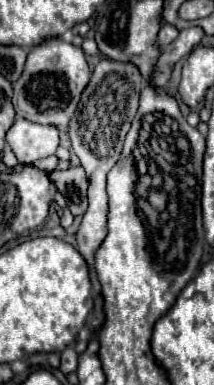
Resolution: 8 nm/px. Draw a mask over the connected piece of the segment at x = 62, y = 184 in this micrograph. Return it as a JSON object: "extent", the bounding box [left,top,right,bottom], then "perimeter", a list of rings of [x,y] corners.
{"extent":[48,166,88,216],"perimeter":[[[72,166],[72,168],[66,168],[66,170],[52,170],[48,176],[54,182],[54,186],[58,188],[58,192],[68,198],[70,212],[74,216],[84,214],[86,208],[88,208],[88,200],[86,200],[88,180],[86,180],[84,168]]]}

